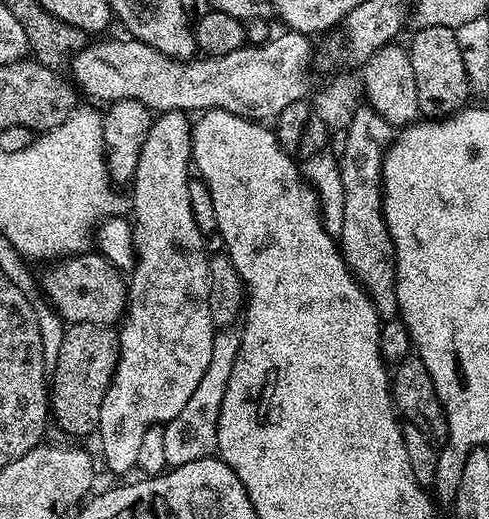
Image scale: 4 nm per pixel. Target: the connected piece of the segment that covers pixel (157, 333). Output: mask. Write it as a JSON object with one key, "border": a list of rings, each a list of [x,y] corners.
{"border":[[[184,112],[162,113],[154,120],[149,127],[149,134],[141,148],[139,163],[135,167],[135,175],[131,182],[131,221],[133,226],[133,249],[137,253],[137,262],[132,267],[127,277],[127,288],[129,291],[129,304],[125,306],[125,315],[119,325],[119,334],[121,341],[121,354],[118,356],[118,365],[114,371],[113,381],[110,383],[109,390],[103,396],[103,403],[99,410],[96,432],[101,433],[101,453],[105,456],[105,465],[113,473],[129,473],[137,469],[137,460],[139,459],[139,446],[143,440],[143,435],[156,425],[164,426],[165,422],[175,419],[179,411],[191,399],[195,392],[195,386],[199,379],[203,379],[207,371],[207,363],[211,363],[211,343],[215,326],[211,319],[211,307],[209,306],[209,258],[210,254],[205,253],[206,234],[202,233],[200,227],[195,223],[195,215],[191,213],[191,191],[189,182],[191,180],[191,158],[193,156],[193,131],[191,121]]]}

